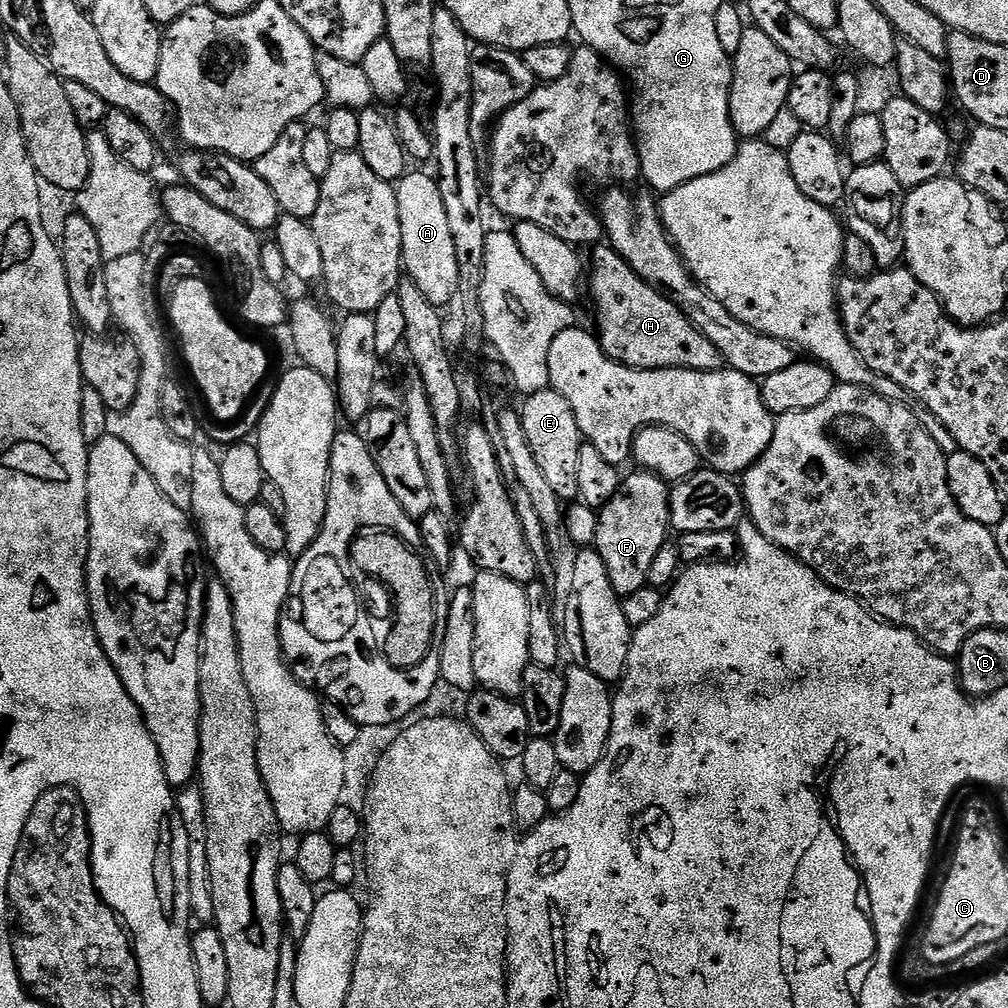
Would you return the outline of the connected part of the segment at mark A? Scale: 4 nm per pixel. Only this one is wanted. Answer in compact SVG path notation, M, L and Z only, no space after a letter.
M409 171L395 185L398 218L402 222L403 267L406 276L417 284L432 304L444 306L457 299L460 291L458 258L454 258L454 238L450 238L450 222L442 207L442 194L435 175Z

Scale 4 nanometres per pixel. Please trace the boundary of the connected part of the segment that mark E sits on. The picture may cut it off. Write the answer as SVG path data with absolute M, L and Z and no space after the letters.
M550 386L543 388L541 392L525 395L523 400L524 405L519 405L518 408L522 418L522 430L526 430L526 442L530 442L530 450L534 450L534 459L538 461L538 467L542 469L542 474L561 502L575 501L578 497L578 454L586 441L580 432L578 418L574 418L574 410L570 410L570 402Z

